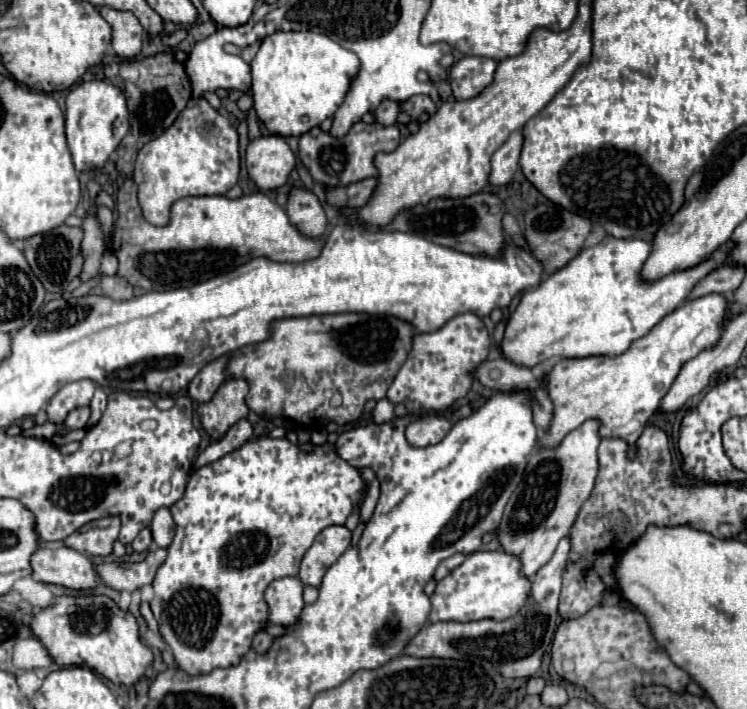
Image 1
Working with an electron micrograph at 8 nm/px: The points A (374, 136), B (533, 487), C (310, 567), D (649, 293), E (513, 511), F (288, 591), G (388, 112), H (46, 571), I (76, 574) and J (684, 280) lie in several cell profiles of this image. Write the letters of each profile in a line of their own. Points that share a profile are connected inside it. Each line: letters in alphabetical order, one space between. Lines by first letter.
A
B E
C
D J
F
G
H I

